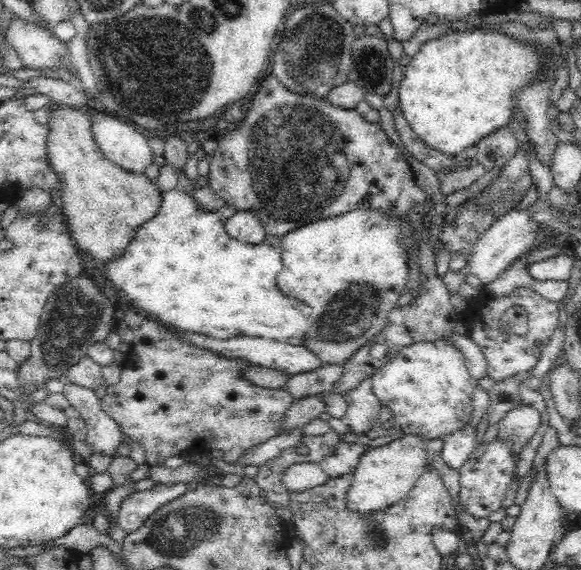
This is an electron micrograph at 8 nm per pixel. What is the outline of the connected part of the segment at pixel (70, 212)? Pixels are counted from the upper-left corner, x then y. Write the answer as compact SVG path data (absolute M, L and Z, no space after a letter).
M51 101L52 108L46 151L48 163L60 180L60 194L65 222L75 245L84 253L104 261L124 255L140 225L152 219L162 203L156 181L138 177L110 161L92 136L89 111L70 109Z

